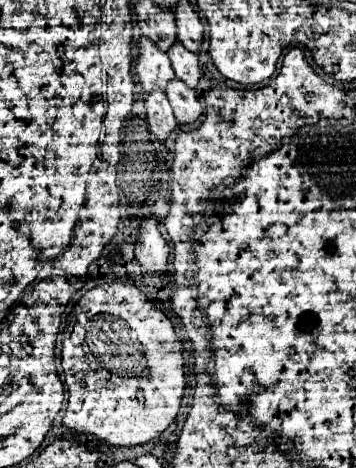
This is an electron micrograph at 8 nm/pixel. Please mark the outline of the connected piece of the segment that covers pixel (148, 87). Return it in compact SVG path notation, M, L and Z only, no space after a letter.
M146 37L140 39L138 49L140 49L140 53L138 53L136 73L140 77L144 93L152 93L156 89L164 91L166 85L174 79L174 69L168 61L168 55L164 51L160 51Z

